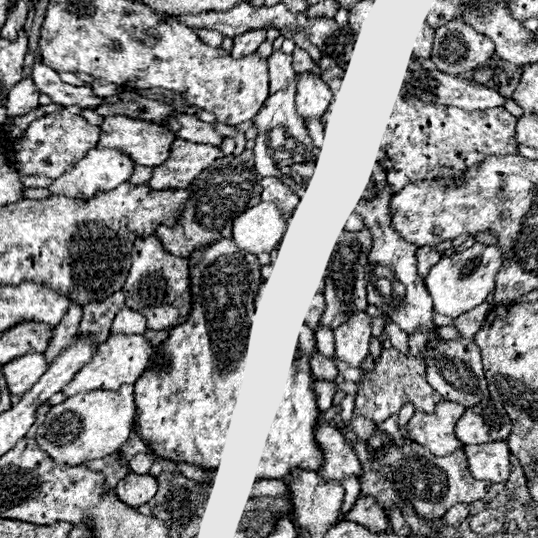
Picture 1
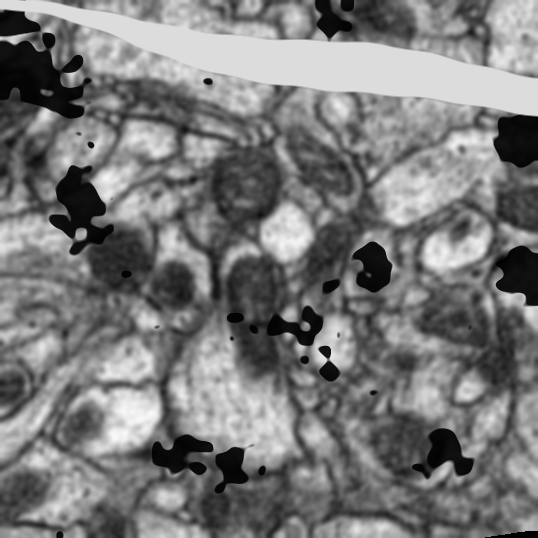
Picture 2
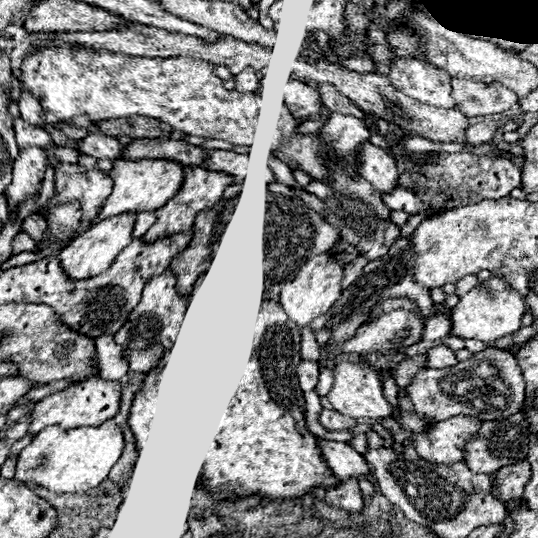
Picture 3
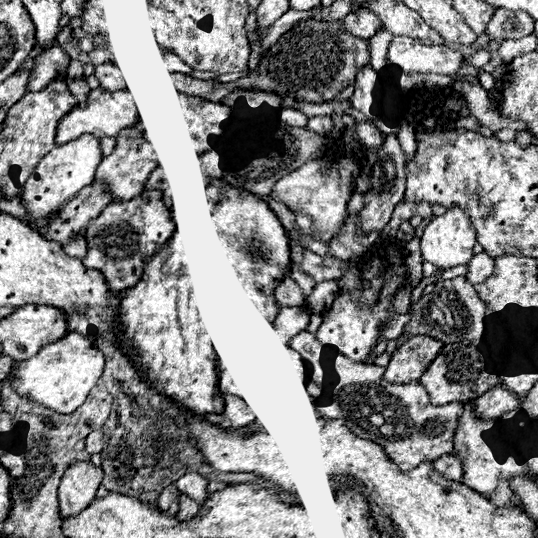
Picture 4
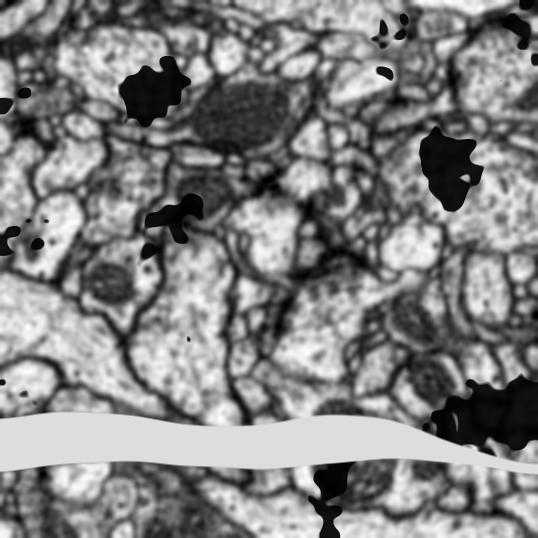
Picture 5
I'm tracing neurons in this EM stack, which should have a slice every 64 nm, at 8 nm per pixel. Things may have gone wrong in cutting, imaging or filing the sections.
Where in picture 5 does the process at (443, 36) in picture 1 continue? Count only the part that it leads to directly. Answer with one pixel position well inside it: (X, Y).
(391, 0)

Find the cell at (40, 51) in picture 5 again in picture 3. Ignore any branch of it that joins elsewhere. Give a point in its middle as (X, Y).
(31, 110)

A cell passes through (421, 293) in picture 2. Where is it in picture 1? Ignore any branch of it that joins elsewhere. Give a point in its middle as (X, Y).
(394, 379)

